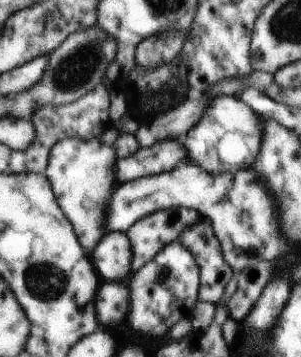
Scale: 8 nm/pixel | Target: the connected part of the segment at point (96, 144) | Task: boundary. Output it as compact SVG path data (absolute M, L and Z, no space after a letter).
M109 128L101 137L85 141L77 137L67 137L58 141L50 151L45 175L53 183L54 193L59 193L59 201L63 201L63 209L67 209L67 217L75 221L75 229L79 229L79 237L83 237L83 247L95 251L97 243L109 233L105 229L105 211L109 207L109 199L118 186L115 181L115 163L117 153L116 141L121 138L117 128Z

